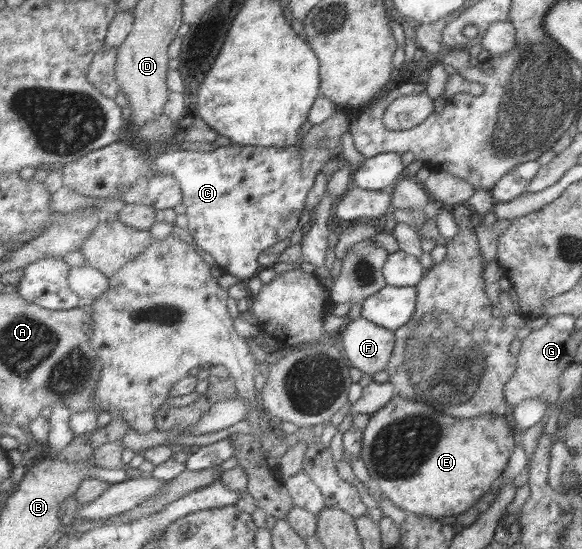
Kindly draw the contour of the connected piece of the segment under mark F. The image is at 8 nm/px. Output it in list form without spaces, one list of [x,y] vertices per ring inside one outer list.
[[[360,316],[345,324],[340,335],[352,367],[370,375],[387,369],[395,349],[395,331]]]

